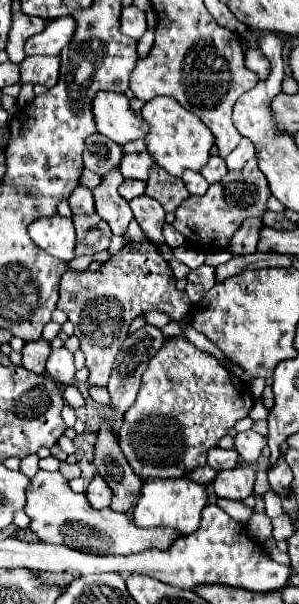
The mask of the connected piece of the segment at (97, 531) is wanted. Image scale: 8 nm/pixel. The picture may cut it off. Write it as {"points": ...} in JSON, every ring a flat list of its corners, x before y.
{"points":[[38,470,32,476,30,492,26,492,26,508,24,512,32,520,32,532,38,534,42,542,48,544,66,544,74,550,86,554,136,554,150,548,166,550,174,540,178,540,178,532,172,528,138,528,134,520,126,514,118,514,110,508,96,510,88,504,84,494,76,494,70,490,68,480,60,472,44,472]]}

